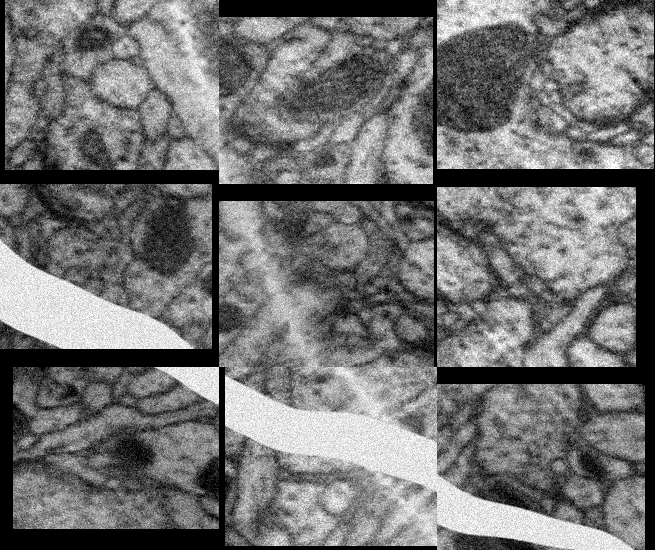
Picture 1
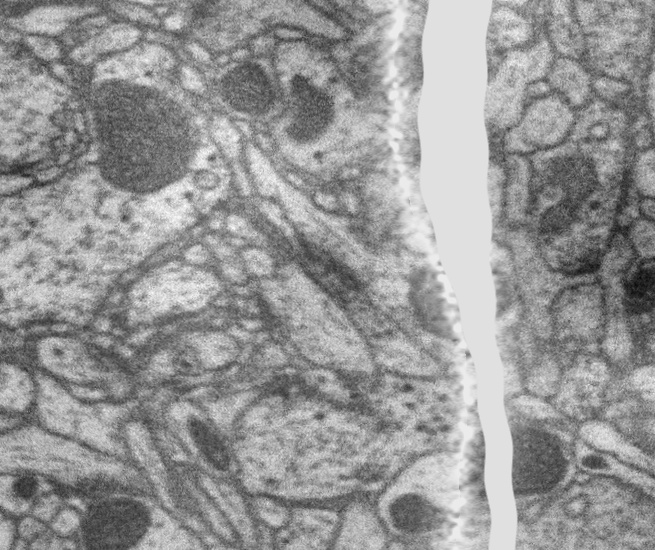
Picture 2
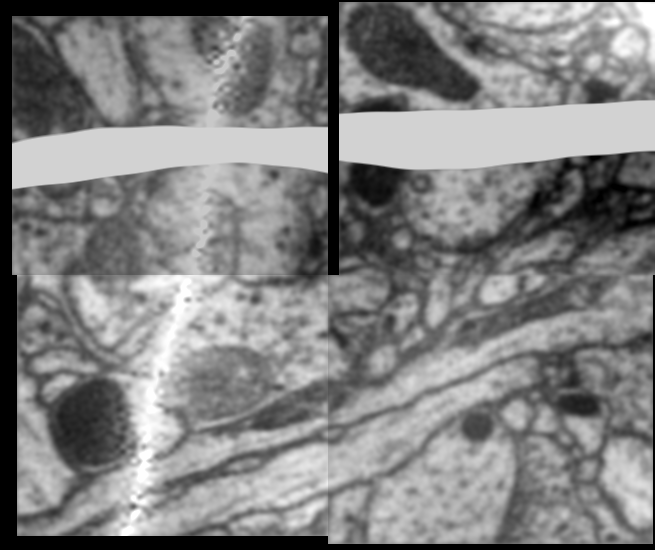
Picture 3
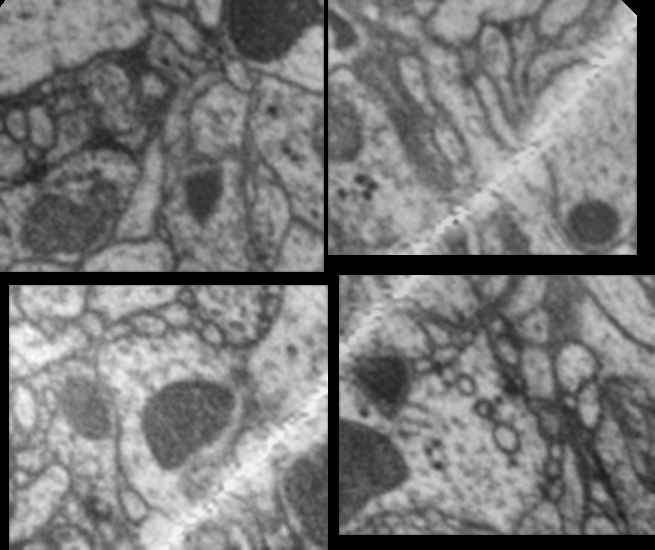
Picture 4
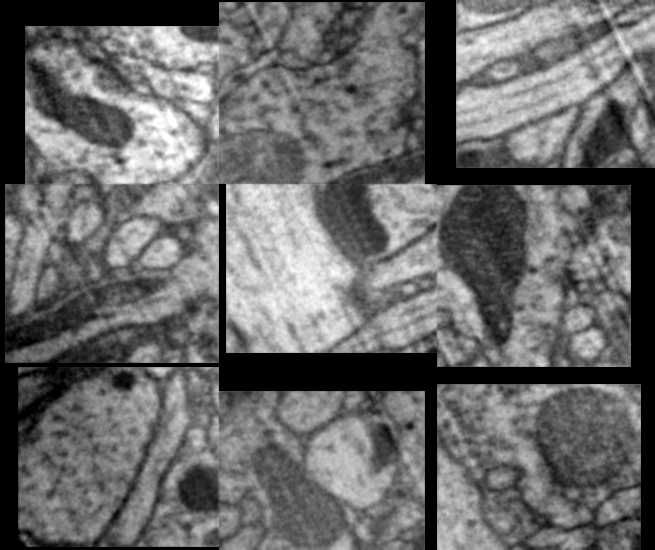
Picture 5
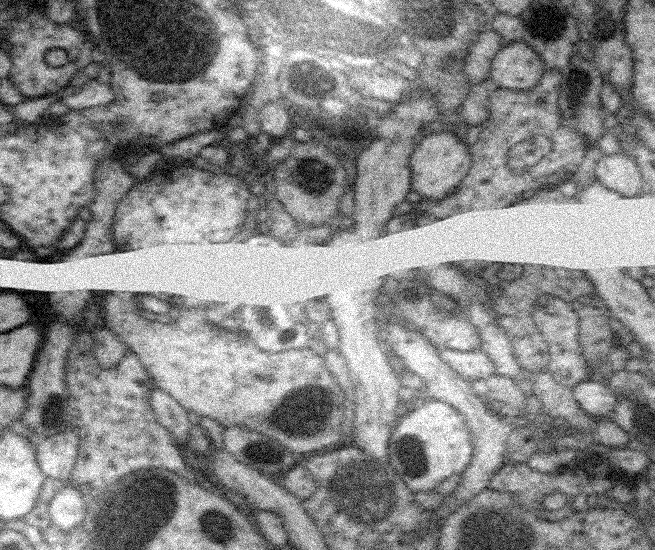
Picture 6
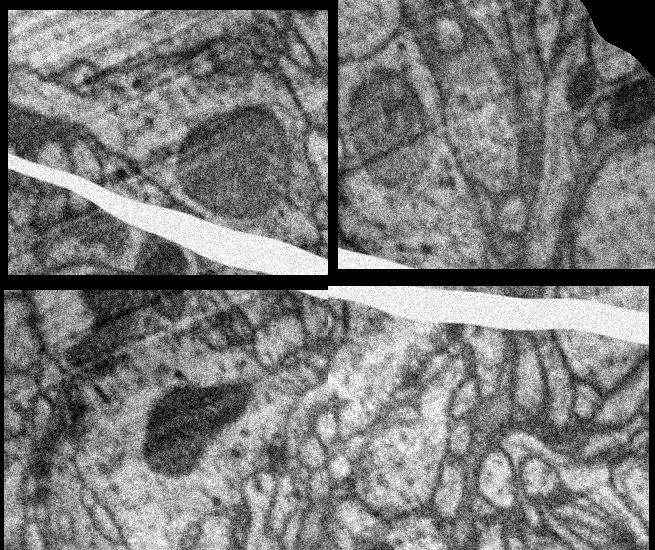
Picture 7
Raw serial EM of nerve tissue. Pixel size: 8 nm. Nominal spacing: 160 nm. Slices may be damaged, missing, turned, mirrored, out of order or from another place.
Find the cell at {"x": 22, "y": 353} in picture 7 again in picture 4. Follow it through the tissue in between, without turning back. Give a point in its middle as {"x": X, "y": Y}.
{"x": 53, "y": 295}

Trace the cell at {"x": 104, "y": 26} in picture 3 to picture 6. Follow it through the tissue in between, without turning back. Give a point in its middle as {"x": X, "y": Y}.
{"x": 441, "y": 163}

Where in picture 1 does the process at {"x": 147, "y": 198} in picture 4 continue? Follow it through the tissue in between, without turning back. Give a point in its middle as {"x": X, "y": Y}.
{"x": 154, "y": 110}

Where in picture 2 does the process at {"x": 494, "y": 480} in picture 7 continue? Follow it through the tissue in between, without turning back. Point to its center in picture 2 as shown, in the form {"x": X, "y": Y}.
{"x": 10, "y": 394}

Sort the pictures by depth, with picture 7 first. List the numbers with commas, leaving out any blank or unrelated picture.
7, 5, 3, 4, 2, 1, 6

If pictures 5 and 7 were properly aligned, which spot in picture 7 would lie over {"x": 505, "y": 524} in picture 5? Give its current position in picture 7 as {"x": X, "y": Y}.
{"x": 243, "y": 41}

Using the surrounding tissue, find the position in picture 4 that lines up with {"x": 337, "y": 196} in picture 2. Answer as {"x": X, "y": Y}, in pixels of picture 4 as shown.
{"x": 206, "y": 343}

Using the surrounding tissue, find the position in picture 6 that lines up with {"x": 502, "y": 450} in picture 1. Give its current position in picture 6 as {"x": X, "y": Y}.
{"x": 139, "y": 427}

